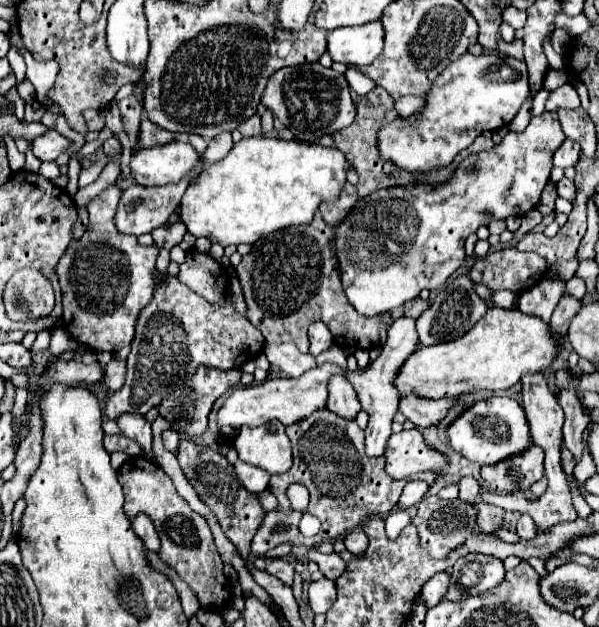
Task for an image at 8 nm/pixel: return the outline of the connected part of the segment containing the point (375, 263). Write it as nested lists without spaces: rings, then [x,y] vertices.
[[[542,113],[532,117],[530,125],[522,133],[508,131],[500,145],[494,145],[489,151],[470,154],[446,185],[434,189],[424,185],[392,187],[362,197],[334,229],[342,285],[354,309],[364,317],[374,317],[418,297],[422,289],[438,289],[462,265],[466,257],[462,255],[464,241],[470,233],[474,233],[480,225],[488,225],[492,219],[506,219],[510,215],[522,217],[538,205],[540,193],[550,179],[552,153],[564,139],[566,135],[562,133],[558,113]]]

